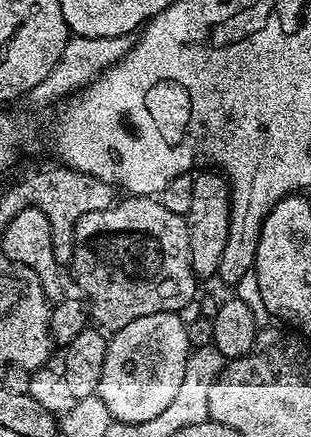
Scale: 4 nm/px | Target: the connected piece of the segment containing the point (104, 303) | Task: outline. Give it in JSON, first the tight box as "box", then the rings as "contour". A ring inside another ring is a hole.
{"box":[73,196,199,332],"contour":[[[125,196],[99,212],[79,216],[73,233],[73,278],[81,285],[87,314],[105,332],[114,332],[141,316],[178,313],[197,294],[199,279],[191,268],[189,233],[182,215],[167,212],[153,196]]]}

